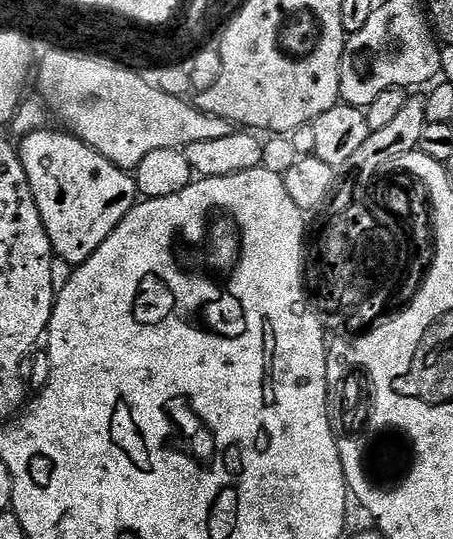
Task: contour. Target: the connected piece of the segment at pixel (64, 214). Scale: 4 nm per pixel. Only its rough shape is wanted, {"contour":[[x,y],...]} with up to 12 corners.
{"contour":[[70,131],[22,137],[52,253],[78,266],[137,203]]}

